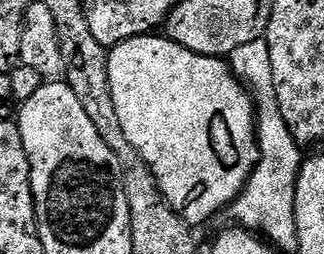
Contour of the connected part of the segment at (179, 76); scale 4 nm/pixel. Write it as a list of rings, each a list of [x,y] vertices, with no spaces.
[[[144,34],[112,47],[108,51],[111,96],[115,100],[115,112],[119,116],[119,124],[123,128],[124,134],[127,135],[127,140],[131,140],[131,148],[135,148],[135,152],[139,152],[139,156],[147,164],[147,168],[151,168],[167,204],[185,222],[188,222],[190,227],[198,228],[197,226],[203,225],[208,218],[215,217],[220,210],[222,213],[239,197],[245,185],[248,184],[253,170],[257,167],[257,112],[252,93],[233,73],[226,59],[196,54],[188,50],[186,46],[175,44],[168,36],[157,37],[153,34]]]

